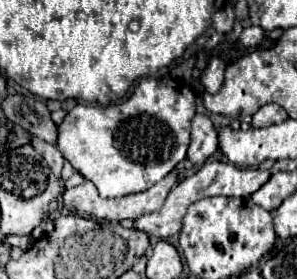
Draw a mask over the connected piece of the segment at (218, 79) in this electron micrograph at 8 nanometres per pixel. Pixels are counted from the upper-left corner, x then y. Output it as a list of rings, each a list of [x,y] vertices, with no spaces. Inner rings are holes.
[[[218,57],[211,59],[209,65],[205,71],[203,71],[203,77],[201,77],[201,83],[205,87],[205,91],[209,93],[217,93],[223,85],[223,79],[225,79],[225,69],[227,63]]]

